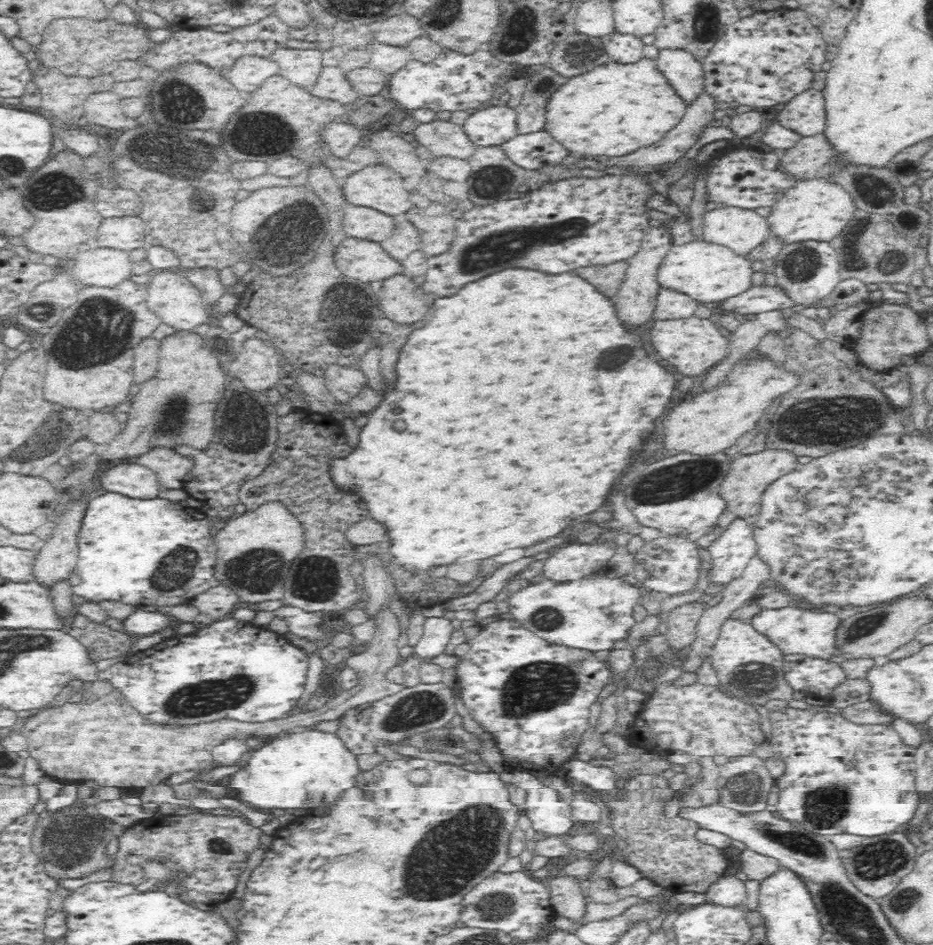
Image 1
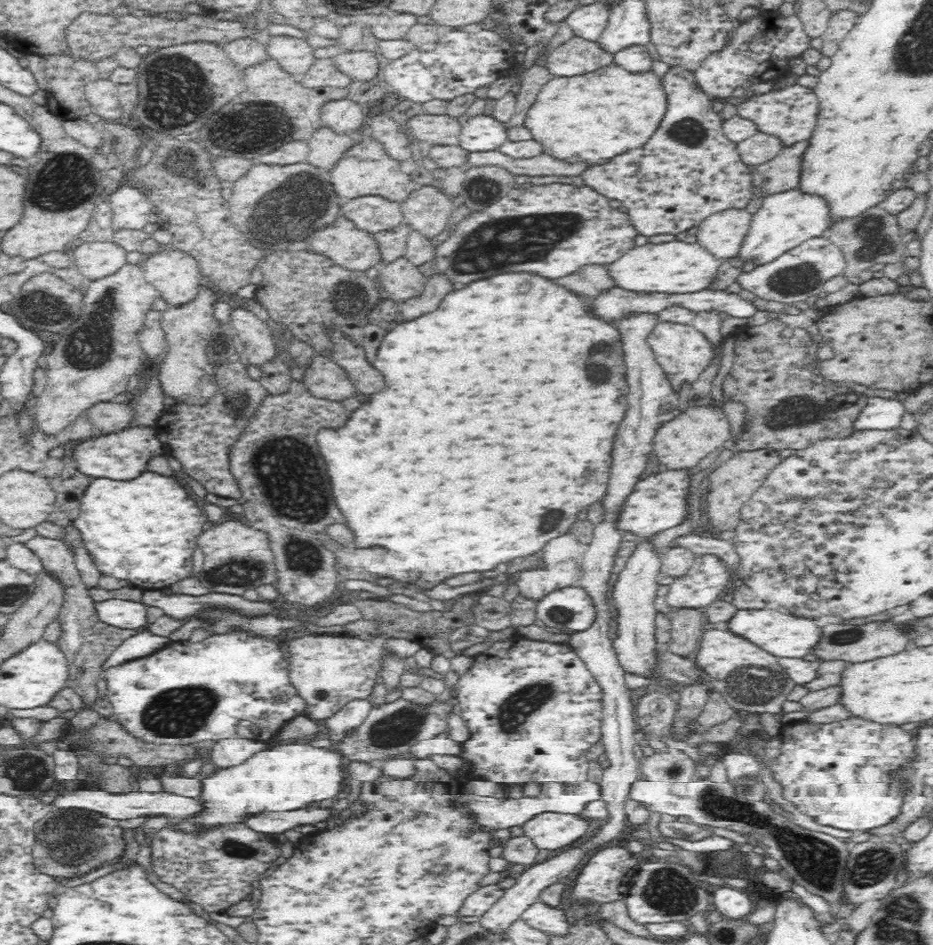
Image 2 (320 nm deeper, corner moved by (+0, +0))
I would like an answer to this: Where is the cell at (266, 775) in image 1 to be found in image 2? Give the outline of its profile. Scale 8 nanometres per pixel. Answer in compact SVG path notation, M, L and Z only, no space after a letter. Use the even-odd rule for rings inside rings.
M307 741L272 746L238 766L218 769L216 774L202 779L200 799L204 801L204 812L196 818L175 821L176 827L195 831L202 825L238 823L250 813L298 810L310 807L312 802L330 800L341 792L342 780L347 776L346 764L346 758L334 748L317 748Z

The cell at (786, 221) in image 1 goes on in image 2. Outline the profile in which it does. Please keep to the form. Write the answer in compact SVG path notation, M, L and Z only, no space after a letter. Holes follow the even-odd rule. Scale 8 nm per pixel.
M800 188L767 194L762 206L752 216L750 232L746 234L740 257L755 265L762 265L807 240L824 237L824 232L832 223L830 210L829 202L824 197L818 193L802 192Z

